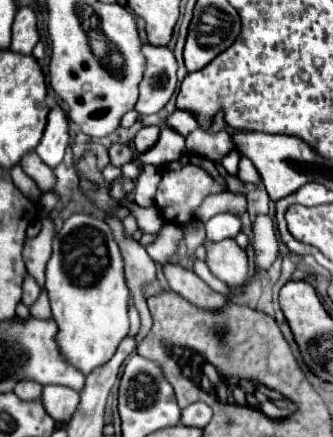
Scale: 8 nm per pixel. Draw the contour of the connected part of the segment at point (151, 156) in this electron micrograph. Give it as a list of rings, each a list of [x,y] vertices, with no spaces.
[[[164,127],[160,131],[160,137],[156,141],[156,145],[144,153],[140,153],[136,159],[142,165],[156,165],[156,167],[164,167],[166,163],[172,163],[174,159],[178,159],[178,155],[182,155],[186,151],[184,147],[184,137],[182,135],[174,135],[174,131],[170,131],[168,127]]]

